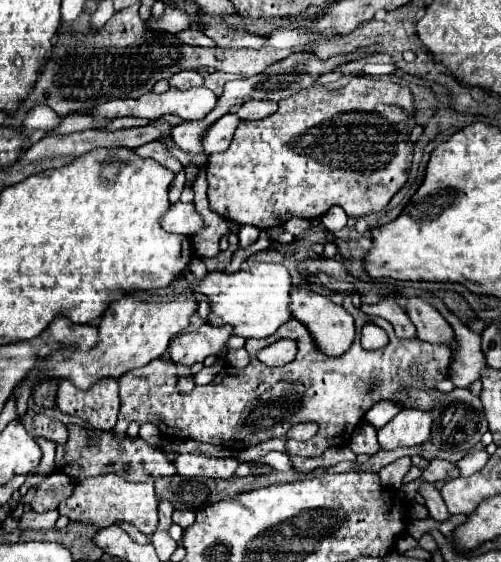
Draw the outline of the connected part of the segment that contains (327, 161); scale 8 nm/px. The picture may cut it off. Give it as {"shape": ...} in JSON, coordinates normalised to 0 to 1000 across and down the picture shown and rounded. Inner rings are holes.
{"shape":[[[705,135],[673,160],[653,160],[645,149],[601,160],[581,174],[561,178],[549,203],[513,217],[481,217],[461,260],[449,270],[417,278],[417,367],[449,391],[465,391],[481,402],[501,399],[521,409],[561,402],[581,388],[637,388],[661,367],[681,367],[697,388],[756,377],[816,317],[824,288],[824,253],[816,249],[820,217],[828,217],[824,167],[812,153],[788,146]]]}

